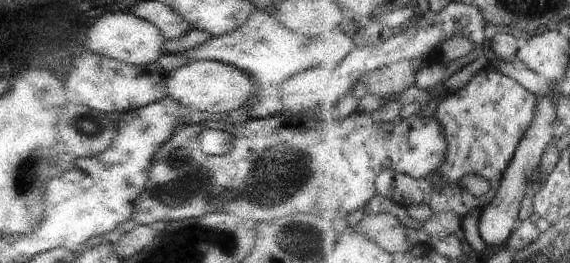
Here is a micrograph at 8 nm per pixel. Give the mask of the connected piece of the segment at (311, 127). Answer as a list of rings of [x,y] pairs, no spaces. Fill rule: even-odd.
[[[283,111],[268,118],[248,119],[246,123],[240,126],[234,126],[224,121],[217,121],[214,117],[211,120],[202,121],[198,124],[184,123],[184,126],[178,127],[178,131],[174,131],[174,135],[154,155],[148,182],[144,191],[139,196],[133,219],[136,224],[150,226],[160,220],[176,221],[176,219],[194,218],[207,215],[208,213],[229,212],[242,218],[252,219],[256,224],[283,216],[290,216],[292,213],[314,213],[318,217],[324,217],[324,219],[332,219],[334,217],[338,221],[346,217],[346,221],[348,221],[348,215],[350,213],[366,207],[376,197],[378,194],[378,175],[381,175],[382,171],[394,169],[397,173],[409,174],[417,179],[429,178],[445,166],[446,159],[449,159],[449,150],[449,140],[446,139],[445,127],[442,127],[440,119],[435,115],[433,117],[418,117],[418,115],[415,115],[408,117],[408,119],[399,117],[399,119],[392,121],[392,123],[380,123],[380,121],[376,121],[372,117],[372,114],[366,115],[366,113],[358,113],[357,111],[351,117],[348,117],[348,119],[344,119],[344,121],[334,121],[334,119],[332,121],[324,121],[324,119],[316,119],[315,115],[314,117],[294,115],[294,113],[288,115],[287,111]],[[209,128],[228,131],[230,135],[234,135],[234,143],[230,152],[224,153],[223,155],[206,155],[204,153],[200,146],[200,139],[202,133]]]

